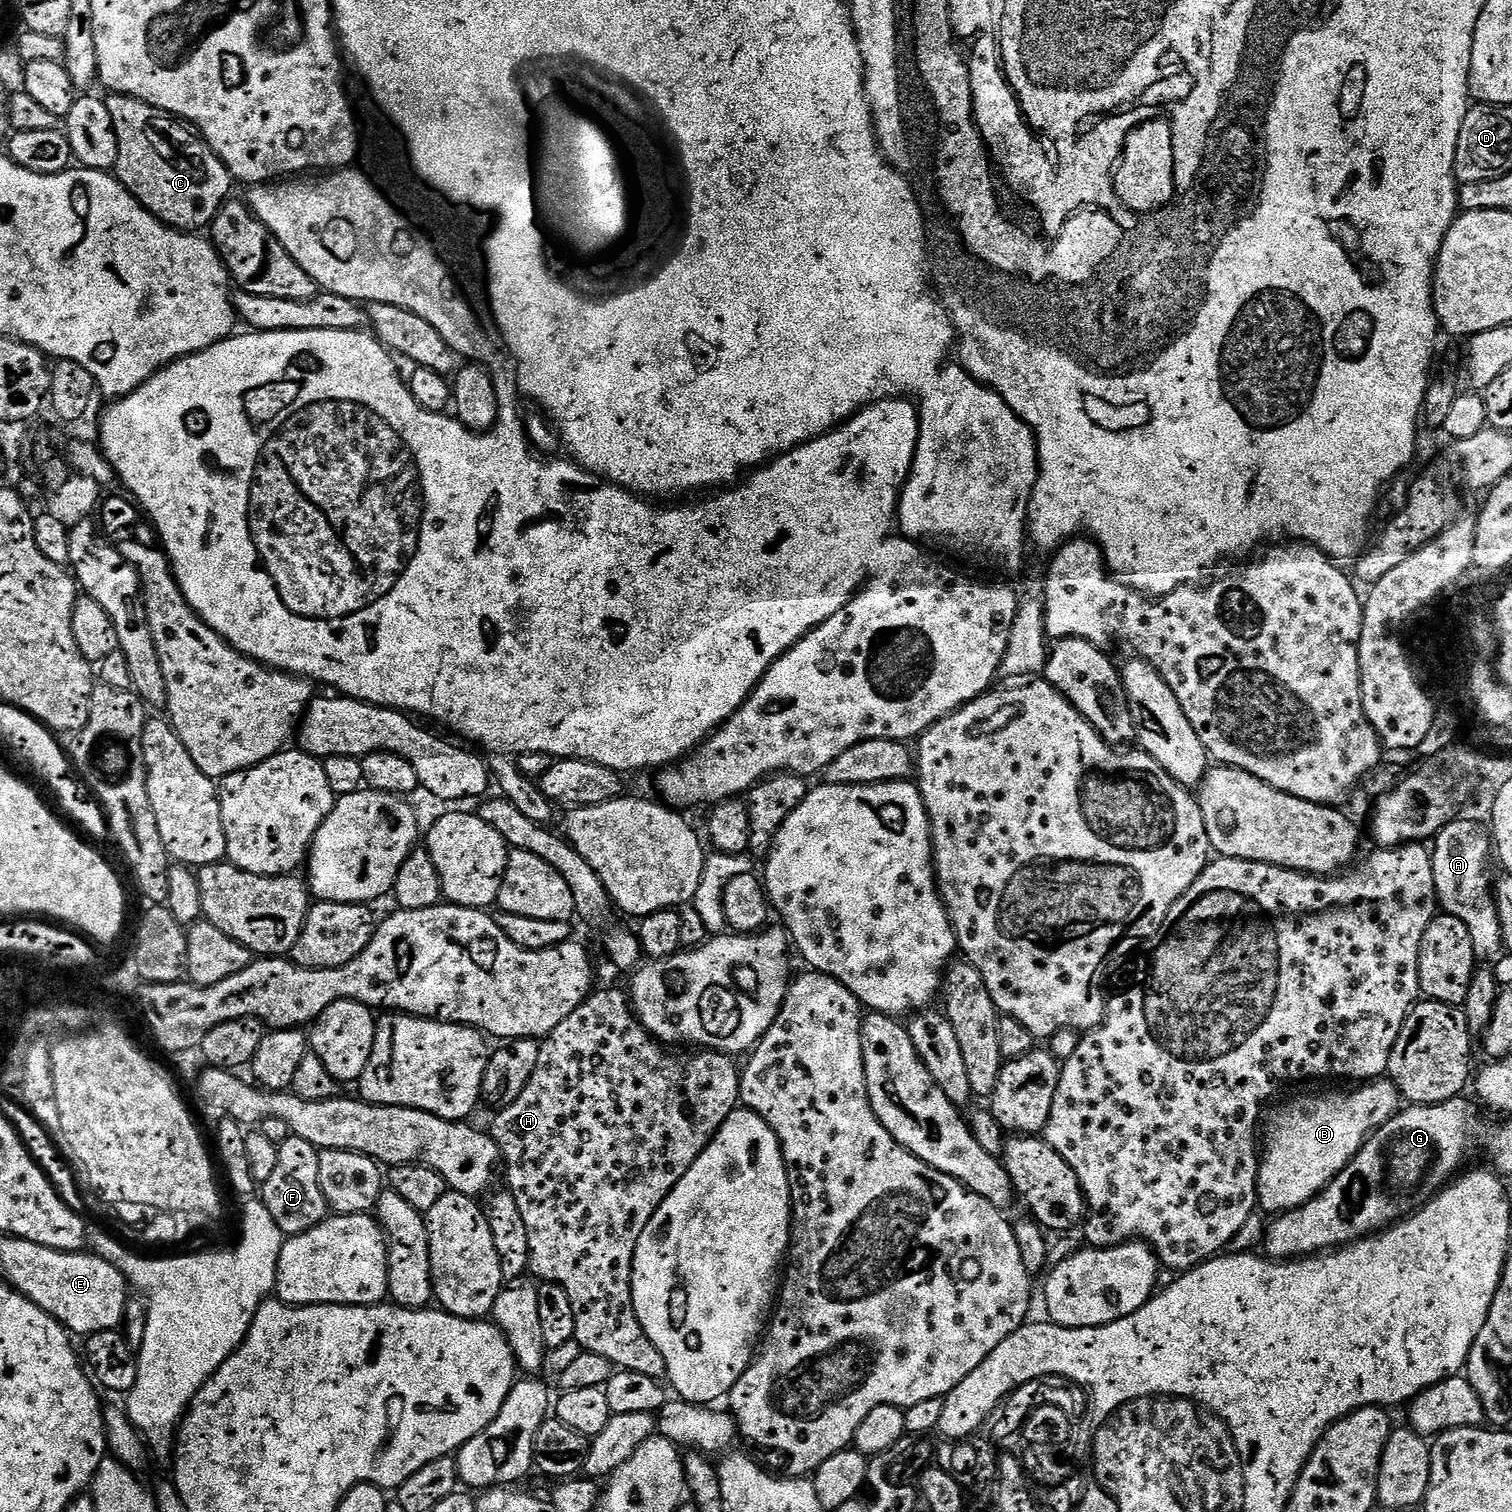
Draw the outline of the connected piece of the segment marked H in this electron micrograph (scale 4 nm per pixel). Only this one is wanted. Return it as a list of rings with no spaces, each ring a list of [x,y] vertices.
[[[608,988],[605,992],[593,991],[584,1000],[566,1022],[558,1022],[549,1036],[543,1037],[538,1054],[538,1066],[534,1066],[534,1074],[530,1074],[530,1082],[510,1106],[499,1109],[492,1120],[490,1135],[492,1141],[500,1147],[503,1167],[508,1167],[512,1177],[506,1184],[514,1202],[518,1202],[518,1211],[526,1222],[526,1231],[530,1233],[530,1254],[532,1255],[531,1271],[540,1275],[541,1281],[556,1283],[570,1296],[574,1308],[575,1343],[590,1354],[602,1354],[604,1358],[620,1370],[646,1374],[650,1378],[660,1380],[667,1377],[668,1367],[654,1342],[642,1330],[636,1317],[634,1298],[632,1297],[632,1267],[634,1254],[638,1246],[638,1238],[642,1238],[642,1230],[654,1218],[658,1206],[678,1186],[678,1182],[694,1166],[694,1162],[706,1150],[706,1146],[718,1134],[718,1130],[730,1118],[730,1114],[740,1104],[741,1069],[731,1055],[711,1050],[693,1051],[693,1056],[679,1056],[679,1051],[669,1050],[659,1040],[644,1029],[644,1025],[634,1015],[629,993],[619,992],[616,988]]]

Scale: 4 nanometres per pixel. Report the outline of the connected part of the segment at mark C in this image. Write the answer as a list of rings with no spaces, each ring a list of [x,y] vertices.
[[[119,94],[109,95],[107,101],[110,118],[114,122],[114,134],[118,138],[118,162],[114,175],[120,185],[151,216],[158,217],[169,228],[193,234],[207,229],[222,205],[233,195],[234,181],[227,166],[221,162],[220,155],[209,144],[204,143],[191,127],[185,126],[177,117],[160,108],[150,106],[133,96]]]

